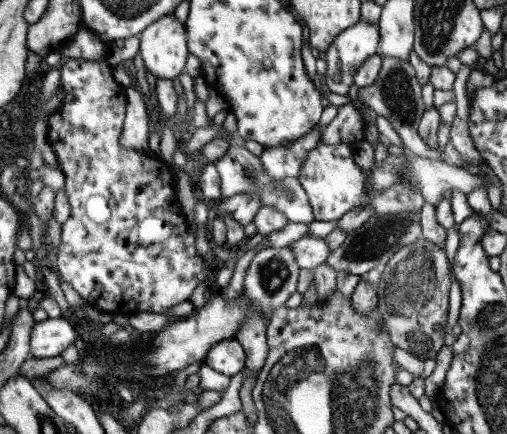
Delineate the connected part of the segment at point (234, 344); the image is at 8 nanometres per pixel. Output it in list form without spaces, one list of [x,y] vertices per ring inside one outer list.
[[[229,338],[212,345],[203,362],[212,370],[231,377],[238,374],[244,366],[244,349],[235,338]]]

